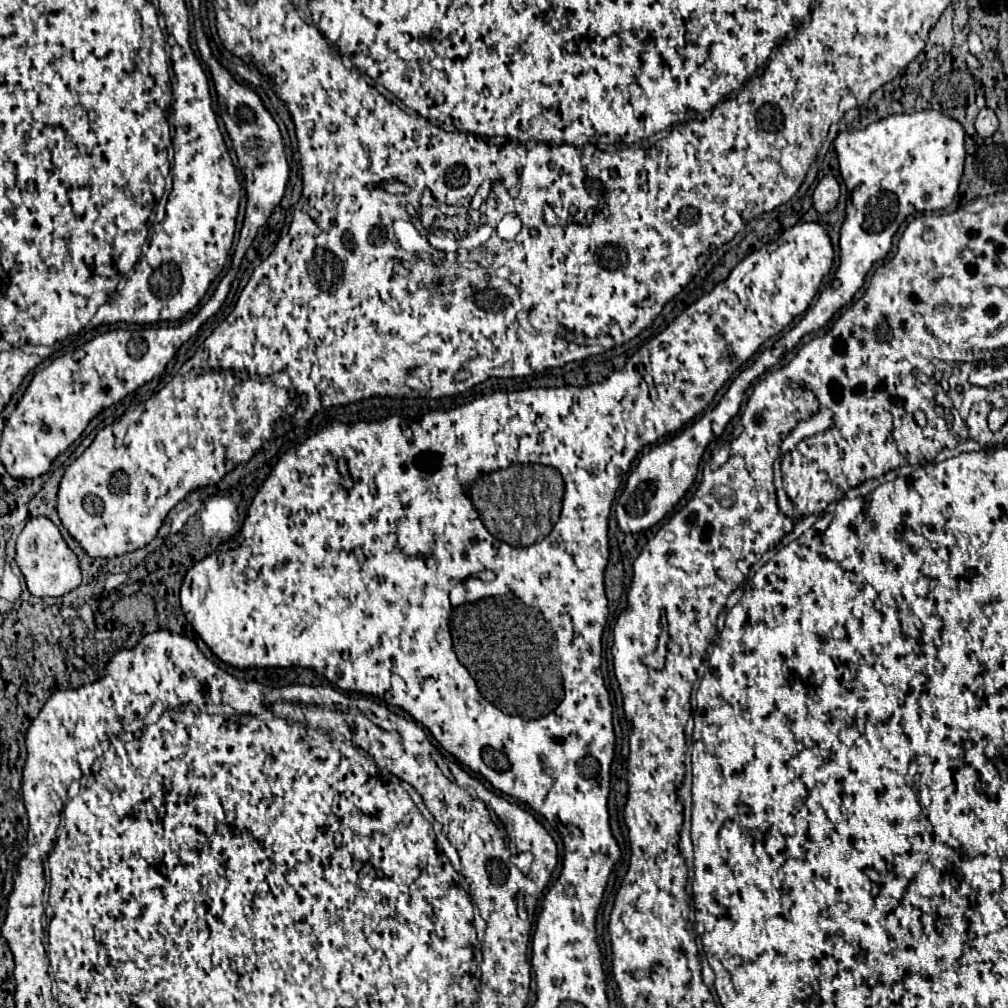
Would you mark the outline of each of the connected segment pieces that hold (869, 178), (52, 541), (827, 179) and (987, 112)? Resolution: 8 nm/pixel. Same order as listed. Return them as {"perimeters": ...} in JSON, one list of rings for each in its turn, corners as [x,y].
{"perimeters":[[[[919,110],[913,114],[891,114],[891,116],[885,116],[873,124],[869,124],[863,130],[841,132],[835,138],[835,150],[837,150],[837,158],[839,158],[841,176],[849,190],[847,216],[841,226],[841,238],[839,238],[839,250],[841,250],[839,260],[841,262],[835,272],[835,278],[819,294],[817,302],[803,314],[799,324],[793,326],[781,338],[781,344],[787,350],[797,346],[797,342],[805,334],[811,334],[811,332],[823,328],[833,318],[835,312],[839,312],[847,302],[851,302],[855,292],[863,286],[869,268],[877,260],[883,260],[889,254],[891,240],[907,216],[911,216],[915,212],[941,210],[953,202],[959,182],[961,182],[961,176],[963,176],[963,162],[965,162],[963,142],[965,142],[963,126],[955,118],[949,118],[939,110]]],[[[39,516],[27,522],[27,526],[17,538],[15,560],[33,596],[63,596],[81,584],[81,568],[79,568],[77,556],[61,536],[59,528],[49,518]]],[[[831,174],[823,176],[821,182],[817,184],[815,192],[813,192],[813,208],[817,212],[829,212],[837,206],[839,196],[841,196],[841,190],[839,190],[837,178]]],[[[983,108],[977,116],[977,122],[975,122],[975,128],[977,128],[977,134],[983,136],[983,138],[989,138],[993,136],[993,132],[997,130],[997,116],[991,108]]]]}

